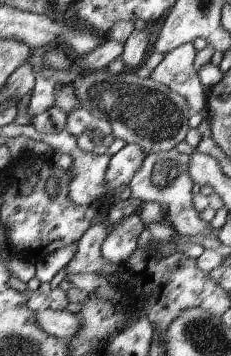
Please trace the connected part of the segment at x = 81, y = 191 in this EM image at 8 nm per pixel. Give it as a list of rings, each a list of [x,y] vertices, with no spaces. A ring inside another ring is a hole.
[[[71,148],[73,164],[67,168],[71,180],[67,182],[67,200],[75,206],[91,206],[99,196],[107,196],[105,188],[105,170],[111,162],[111,152],[95,156],[93,152],[83,152]]]

